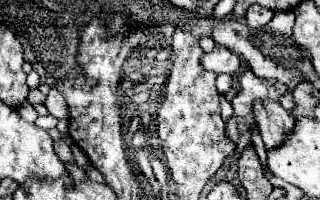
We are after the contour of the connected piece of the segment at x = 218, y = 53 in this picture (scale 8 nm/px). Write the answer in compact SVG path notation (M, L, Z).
M214 46L212 52L202 54L200 64L204 66L204 70L214 72L214 74L236 74L240 68L240 58L236 54L232 54L228 48L222 46Z

